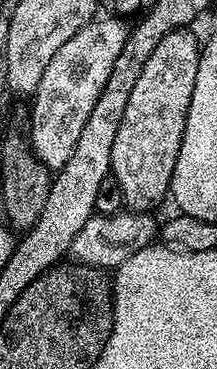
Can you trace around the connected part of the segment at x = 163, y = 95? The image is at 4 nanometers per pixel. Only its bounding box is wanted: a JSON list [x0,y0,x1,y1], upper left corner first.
[110,29,200,212]

